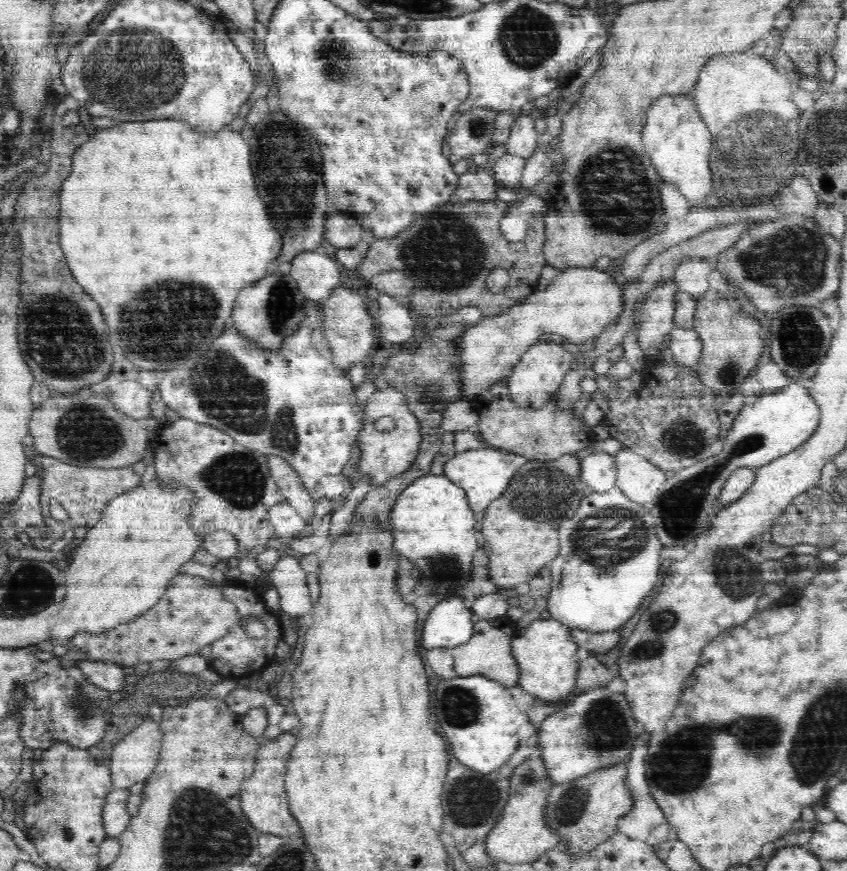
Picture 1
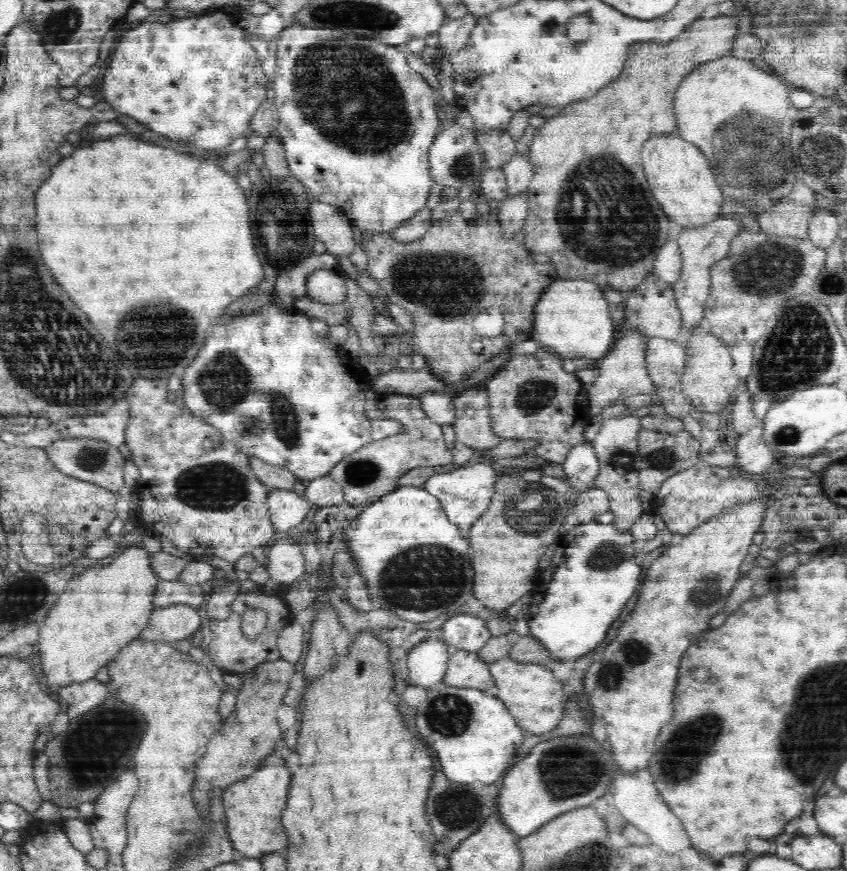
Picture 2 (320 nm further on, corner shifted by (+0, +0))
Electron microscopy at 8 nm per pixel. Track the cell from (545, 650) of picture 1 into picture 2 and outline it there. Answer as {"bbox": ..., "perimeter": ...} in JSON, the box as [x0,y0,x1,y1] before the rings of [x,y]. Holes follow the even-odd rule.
{"bbox":[489,655,570,737],"perimeter":[[[505,655],[489,664],[492,676],[495,676],[493,693],[519,721],[519,727],[530,734],[544,737],[563,717],[570,692],[560,681],[554,679],[549,665],[542,663],[520,662]]]}

